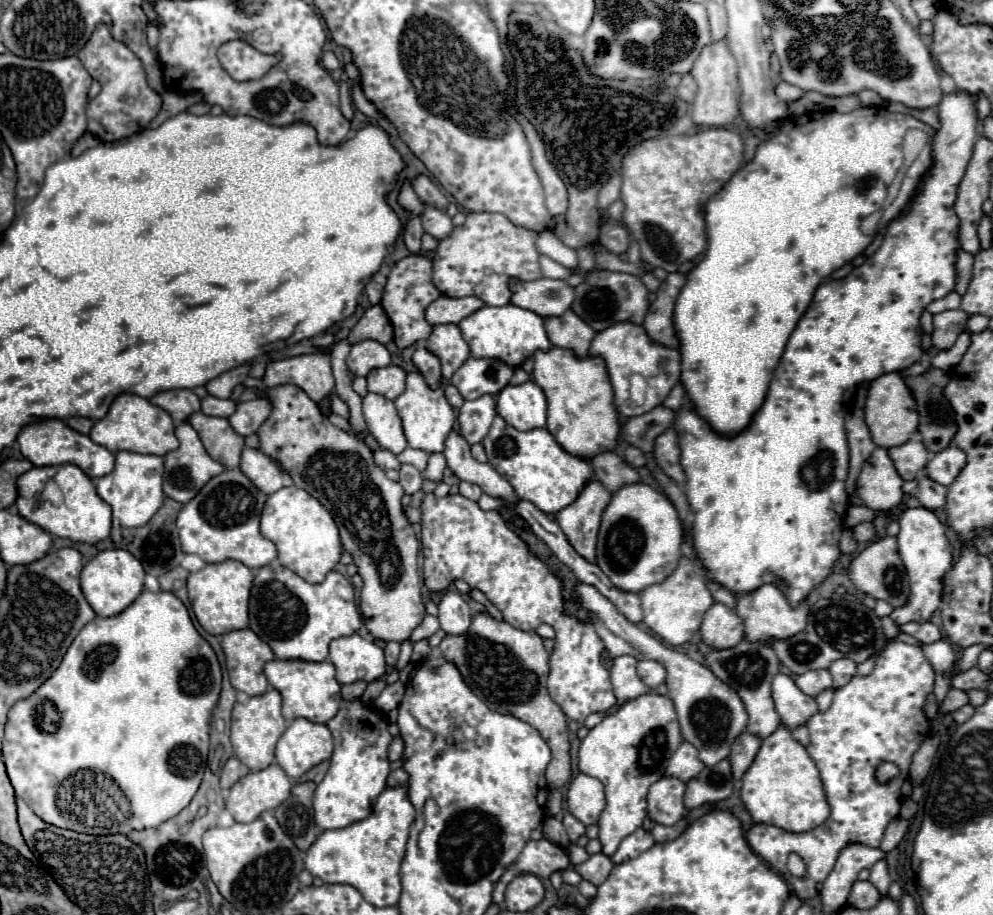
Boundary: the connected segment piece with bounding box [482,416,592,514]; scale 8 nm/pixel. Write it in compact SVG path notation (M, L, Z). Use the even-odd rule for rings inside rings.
M496 416L488 436L482 440L482 446L486 450L488 464L512 484L514 492L522 500L536 504L544 514L556 514L572 504L584 484L592 478L590 462L564 452L546 428L520 432Z

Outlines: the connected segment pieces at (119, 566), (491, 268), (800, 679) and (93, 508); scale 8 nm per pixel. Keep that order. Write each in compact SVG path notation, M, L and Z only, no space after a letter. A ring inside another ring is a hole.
M104 550L84 566L80 588L96 616L118 616L118 612L126 610L144 590L144 568L128 550Z
M468 214L466 222L454 232L438 242L434 260L432 260L432 280L442 296L464 298L478 296L486 306L506 306L510 304L512 290L510 280L530 282L542 278L536 250L536 232L514 226L502 214Z
M812 670L800 676L792 676L796 686L806 692L806 696L818 696L826 688L832 688L832 676L828 670Z
M60 464L50 468L32 468L26 474L22 474L16 480L18 496L16 496L16 512L18 516L30 520L32 524L38 524L42 530L46 530L52 536L68 538L72 542L84 542L84 544L96 544L104 540L110 534L112 526L112 510L110 506L96 494L92 480L74 464ZM48 480L54 480L58 488L64 494L64 504L54 506L44 498L44 488Z

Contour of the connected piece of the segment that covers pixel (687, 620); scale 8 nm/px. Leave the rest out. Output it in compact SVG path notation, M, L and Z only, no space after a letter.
M686 556L680 558L680 564L674 574L670 574L664 582L652 584L642 590L640 598L644 610L644 624L650 628L652 634L662 638L670 646L682 646L690 642L692 636L698 632L706 610L714 604L710 590L706 588L706 576L702 568L698 568L694 560L686 560Z

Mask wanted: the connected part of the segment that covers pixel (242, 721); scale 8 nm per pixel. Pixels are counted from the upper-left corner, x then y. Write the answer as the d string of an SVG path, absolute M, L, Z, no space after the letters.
M270 688L268 692L250 698L246 704L236 702L232 710L232 728L230 728L230 740L234 746L234 754L238 760L242 760L252 772L258 772L274 762L274 748L278 738L286 730L286 720L282 718L282 696L278 690Z

